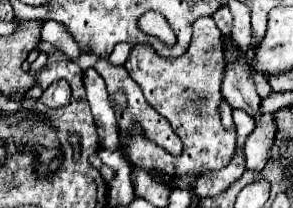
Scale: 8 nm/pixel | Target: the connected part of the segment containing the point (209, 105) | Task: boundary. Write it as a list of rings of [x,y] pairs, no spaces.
[[[201,17],[193,25],[193,41],[187,53],[179,59],[161,59],[153,49],[145,45],[135,45],[125,61],[125,69],[129,77],[141,87],[147,103],[161,113],[183,141],[181,157],[171,157],[155,143],[145,143],[139,133],[131,135],[129,143],[129,159],[133,165],[143,167],[147,171],[161,171],[165,175],[201,175],[205,171],[217,171],[229,165],[235,153],[235,127],[225,129],[219,117],[219,103],[221,95],[221,81],[225,73],[225,57],[223,57],[223,39],[221,33],[211,17]]]

